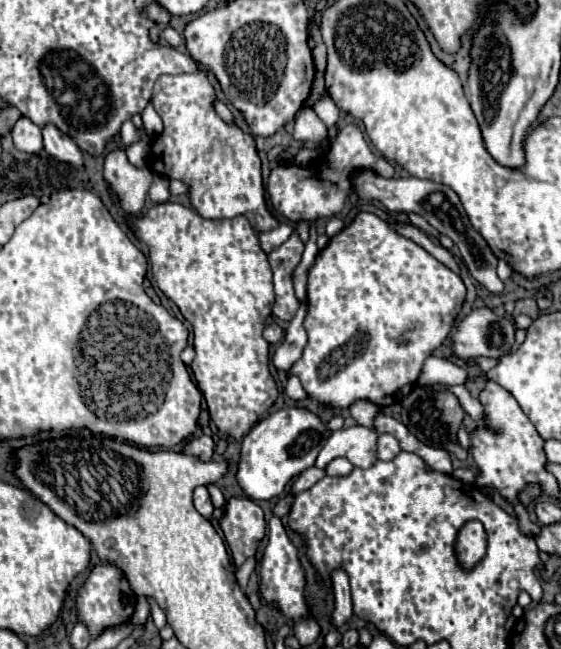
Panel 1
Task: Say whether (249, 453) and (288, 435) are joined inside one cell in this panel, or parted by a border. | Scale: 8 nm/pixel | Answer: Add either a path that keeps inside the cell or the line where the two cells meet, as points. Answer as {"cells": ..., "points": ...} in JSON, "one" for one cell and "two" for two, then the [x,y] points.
{"cells":"one","points":[[266,437]]}

